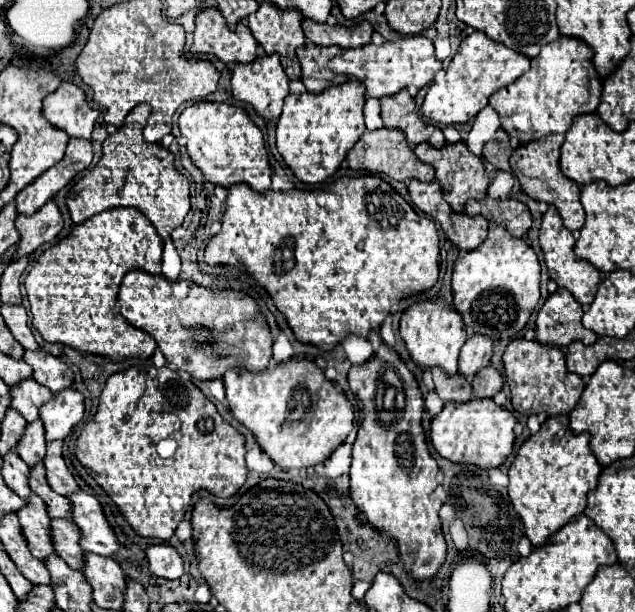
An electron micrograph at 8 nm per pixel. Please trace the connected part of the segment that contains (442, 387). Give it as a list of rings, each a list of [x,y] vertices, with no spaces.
[[[432,369],[434,375],[434,385],[436,393],[442,399],[442,403],[466,403],[472,399],[472,387],[470,383],[456,375],[456,377],[444,377],[440,369]]]

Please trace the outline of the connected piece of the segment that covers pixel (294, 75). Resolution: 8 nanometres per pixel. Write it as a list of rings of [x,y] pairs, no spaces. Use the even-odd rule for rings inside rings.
[[[260,5],[258,11],[248,17],[248,27],[266,55],[280,55],[288,79],[300,79],[296,49],[306,45],[300,13],[278,13],[272,5]]]

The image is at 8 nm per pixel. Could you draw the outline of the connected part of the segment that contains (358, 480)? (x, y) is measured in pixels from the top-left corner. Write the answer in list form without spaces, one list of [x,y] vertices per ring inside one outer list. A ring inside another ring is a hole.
[[[384,343],[380,351],[374,355],[374,359],[362,365],[354,365],[350,369],[348,383],[352,393],[362,403],[362,419],[350,465],[350,497],[358,513],[366,517],[368,525],[372,525],[380,533],[396,541],[398,555],[404,563],[406,573],[418,583],[430,581],[436,577],[438,569],[446,561],[446,541],[438,517],[442,501],[434,497],[434,491],[438,487],[436,481],[438,465],[428,451],[426,437],[420,425],[424,413],[420,387],[414,375],[408,371],[408,367],[400,361],[400,357]],[[388,367],[392,367],[404,383],[406,407],[402,419],[394,421],[390,427],[384,427],[378,421],[374,397],[376,397],[376,383]]]

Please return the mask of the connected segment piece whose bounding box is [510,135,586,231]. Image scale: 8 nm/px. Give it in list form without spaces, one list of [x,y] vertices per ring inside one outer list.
[[[548,135],[548,137],[542,137],[538,141],[520,145],[510,157],[510,167],[512,167],[514,175],[518,177],[522,191],[528,197],[532,197],[536,201],[544,201],[548,205],[554,205],[558,209],[566,229],[578,231],[578,229],[582,229],[582,225],[586,221],[586,213],[584,213],[582,203],[580,203],[580,185],[576,185],[568,177],[564,177],[564,173],[560,171],[560,165],[558,165],[562,141],[564,141],[564,135]]]

